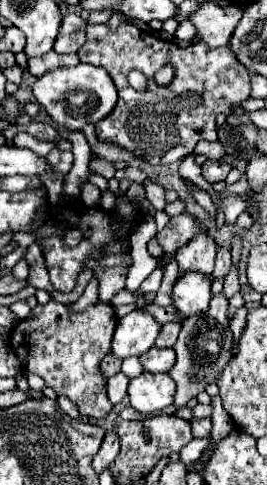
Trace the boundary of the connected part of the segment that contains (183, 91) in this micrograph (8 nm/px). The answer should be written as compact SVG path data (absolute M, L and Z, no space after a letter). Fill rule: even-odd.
M106 24L88 26L86 44L78 50L80 62L102 66L118 88L118 104L110 118L96 124L98 140L122 146L152 166L172 164L194 152L200 140L214 142L216 116L228 114L230 106L250 98L250 72L238 62L228 46L208 48L204 42L196 42L188 48L180 48L176 42L166 42L136 26L120 26L112 32ZM160 66L174 66L174 78L168 86L154 82ZM132 68L142 70L148 76L150 88L136 92L130 88L126 76Z

